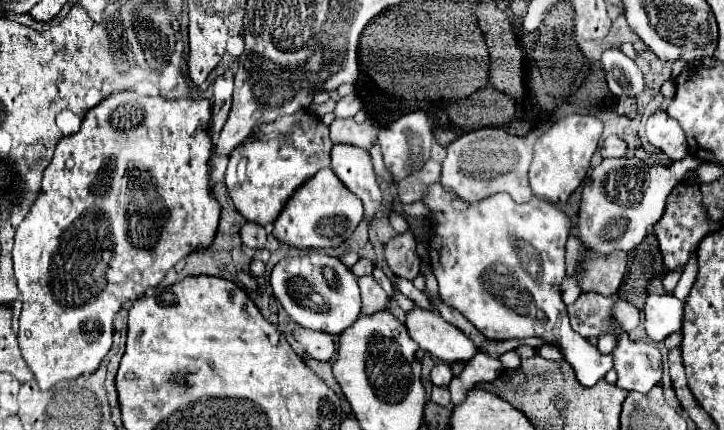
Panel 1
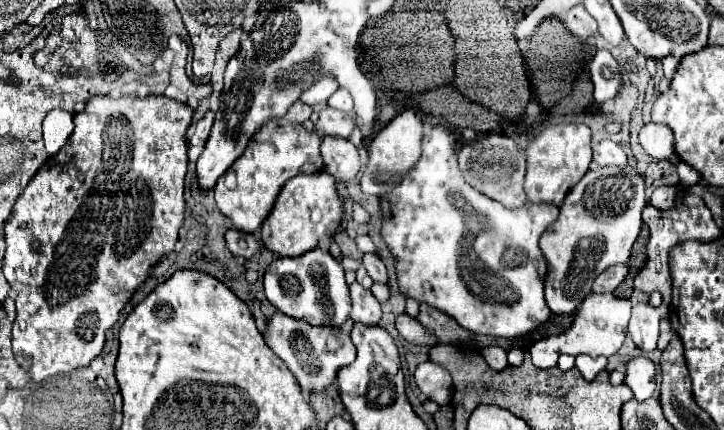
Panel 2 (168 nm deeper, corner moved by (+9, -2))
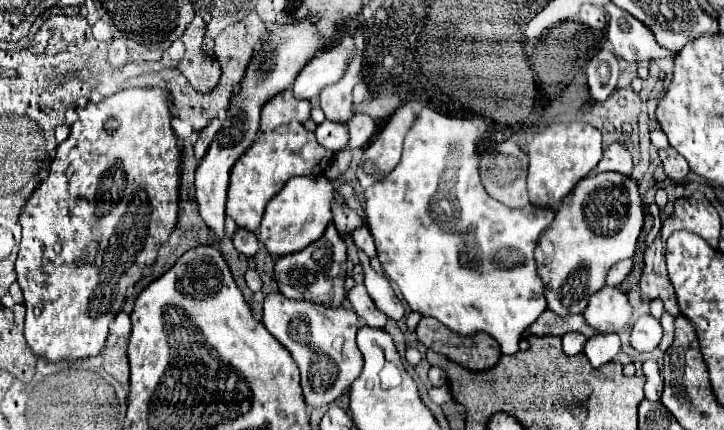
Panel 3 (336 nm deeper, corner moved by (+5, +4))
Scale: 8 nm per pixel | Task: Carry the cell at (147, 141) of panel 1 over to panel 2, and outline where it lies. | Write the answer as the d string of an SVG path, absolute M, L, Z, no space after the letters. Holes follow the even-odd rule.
M153 95L153 97L121 97L121 99L109 99L109 97L91 97L85 103L85 109L73 117L75 129L63 149L47 159L47 163L35 173L31 183L25 187L25 191L19 195L13 213L9 221L5 223L5 261L3 261L3 273L9 281L11 289L15 291L15 303L17 303L17 317L13 323L13 353L17 363L31 375L33 381L43 381L45 377L69 373L79 367L87 367L95 357L101 355L103 343L105 343L105 331L111 329L125 303L131 299L133 291L149 277L151 269L173 251L179 229L183 225L185 215L185 199L183 199L183 183L187 173L187 127L191 125L193 109L185 103L179 103L175 99Z

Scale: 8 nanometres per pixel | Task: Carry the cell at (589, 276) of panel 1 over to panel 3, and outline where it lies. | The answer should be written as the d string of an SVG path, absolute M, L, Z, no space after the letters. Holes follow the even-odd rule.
M625 259L617 265L613 265L613 269L609 269L609 273L607 273L607 285L611 285L611 287L619 285L627 277L631 267L633 267L633 259Z

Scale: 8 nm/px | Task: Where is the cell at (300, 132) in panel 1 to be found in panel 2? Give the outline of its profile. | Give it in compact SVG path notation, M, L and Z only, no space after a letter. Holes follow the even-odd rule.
M265 123L249 141L245 153L218 179L214 197L219 211L233 221L233 227L253 233L269 215L281 187L295 175L311 175L323 171L319 153L321 137L315 131L305 131L303 125Z

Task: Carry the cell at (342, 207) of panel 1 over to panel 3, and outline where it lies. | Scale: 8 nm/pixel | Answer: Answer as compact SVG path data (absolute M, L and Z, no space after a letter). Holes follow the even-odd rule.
M325 175L291 177L285 183L285 187L277 193L277 197L269 201L259 227L259 241L275 257L289 255L309 247L313 241L317 241L325 233L329 221L333 221L331 207L333 207L335 195L337 191Z

